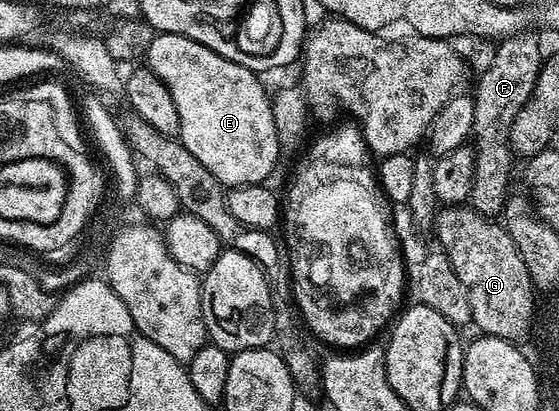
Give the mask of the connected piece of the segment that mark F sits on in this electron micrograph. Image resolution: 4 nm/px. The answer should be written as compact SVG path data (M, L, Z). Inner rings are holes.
M528 29L502 39L473 89L474 128L471 144L475 158L468 203L473 210L490 218L498 217L504 211L511 190L511 168L515 160L508 144L509 127L517 112L531 98L543 63L543 51L536 34L536 31Z

